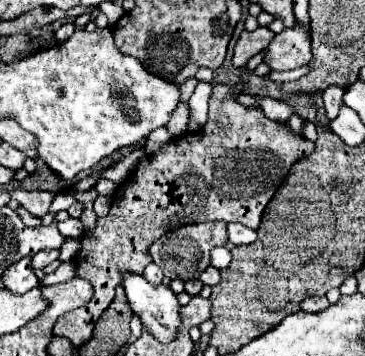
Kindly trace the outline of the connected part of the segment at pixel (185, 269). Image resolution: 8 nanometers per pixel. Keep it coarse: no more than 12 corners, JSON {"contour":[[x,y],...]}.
{"contour":[[193,223],[149,247],[167,279],[199,279],[227,223]]}

